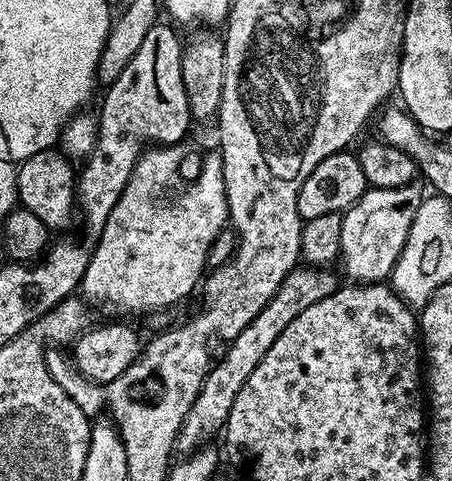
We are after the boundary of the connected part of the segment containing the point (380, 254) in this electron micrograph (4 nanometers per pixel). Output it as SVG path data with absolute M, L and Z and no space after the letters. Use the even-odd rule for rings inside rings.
M415 182L402 185L398 189L369 187L353 207L343 212L342 243L339 262L344 263L344 271L353 284L379 283L391 276L394 265L406 245L410 225L418 206Z

